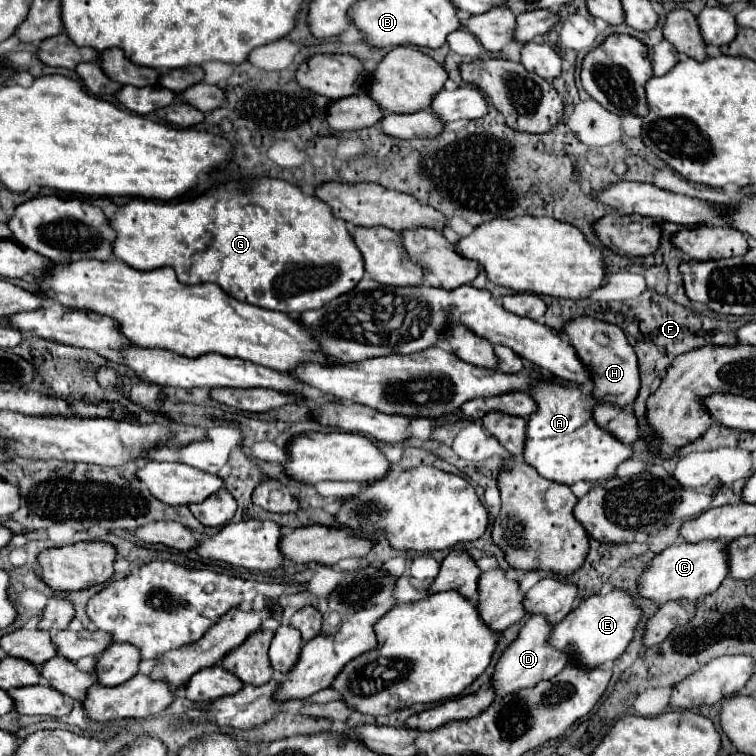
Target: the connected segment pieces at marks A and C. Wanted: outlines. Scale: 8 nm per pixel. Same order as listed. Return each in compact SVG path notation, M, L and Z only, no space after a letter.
M539 382L539 386L533 388L531 396L539 404L539 410L527 418L523 460L533 466L543 478L567 486L579 480L607 480L609 476L613 476L615 468L621 462L631 458L633 448L629 444L619 442L615 436L595 424L591 408L597 402L595 398L591 398L591 402L581 400L577 386Z
M707 540L707 542L697 542L697 544L679 542L679 544L665 548L645 566L645 570L637 578L639 596L653 600L655 604L661 606L663 602L669 602L669 600L695 602L697 598L703 598L715 592L729 572L725 546L727 542Z

